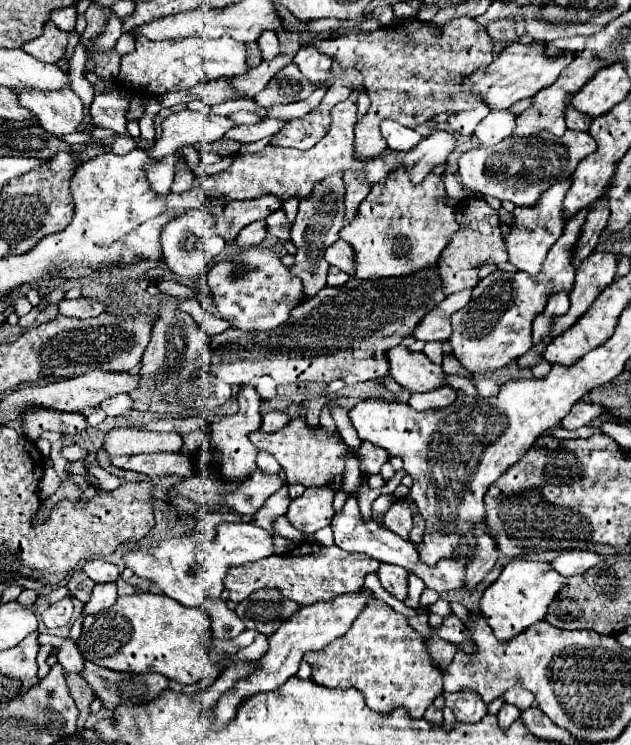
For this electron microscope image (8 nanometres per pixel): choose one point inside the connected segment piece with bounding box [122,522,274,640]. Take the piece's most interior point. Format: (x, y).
(181, 568)

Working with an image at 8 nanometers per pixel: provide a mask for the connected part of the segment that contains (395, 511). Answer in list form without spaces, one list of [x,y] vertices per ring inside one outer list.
[[[394,502],[390,506],[390,510],[384,514],[384,524],[392,530],[392,532],[401,536],[405,540],[409,540],[409,534],[413,527],[414,511],[408,508],[404,502]]]

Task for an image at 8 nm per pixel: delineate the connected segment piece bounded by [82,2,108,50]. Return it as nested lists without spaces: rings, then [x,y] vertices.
[[[92,2],[84,16],[86,16],[86,22],[88,22],[88,28],[82,34],[82,44],[86,46],[86,50],[90,50],[90,38],[96,36],[98,32],[102,32],[102,26],[106,24],[106,18],[108,18],[108,10],[104,10],[104,8],[100,8]]]

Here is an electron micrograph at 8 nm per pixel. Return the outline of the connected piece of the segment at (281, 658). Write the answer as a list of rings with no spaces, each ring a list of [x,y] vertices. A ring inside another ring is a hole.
[[[362,588],[360,592],[352,592],[352,594],[342,594],[336,596],[332,600],[320,600],[312,606],[304,606],[296,612],[296,616],[292,616],[292,620],[288,620],[288,624],[282,624],[280,630],[276,630],[272,636],[268,636],[268,652],[260,658],[260,668],[256,672],[252,672],[246,680],[238,682],[230,692],[226,692],[218,704],[216,704],[216,720],[218,726],[228,724],[228,720],[234,716],[238,704],[244,700],[244,696],[256,694],[256,692],[268,692],[268,690],[276,690],[280,684],[284,684],[290,676],[294,676],[298,672],[298,664],[302,660],[302,656],[306,652],[316,652],[322,650],[326,644],[330,644],[334,638],[340,638],[348,632],[348,628],[352,626],[352,622],[358,618],[358,614],[368,606],[368,602],[374,598],[372,590]]]

